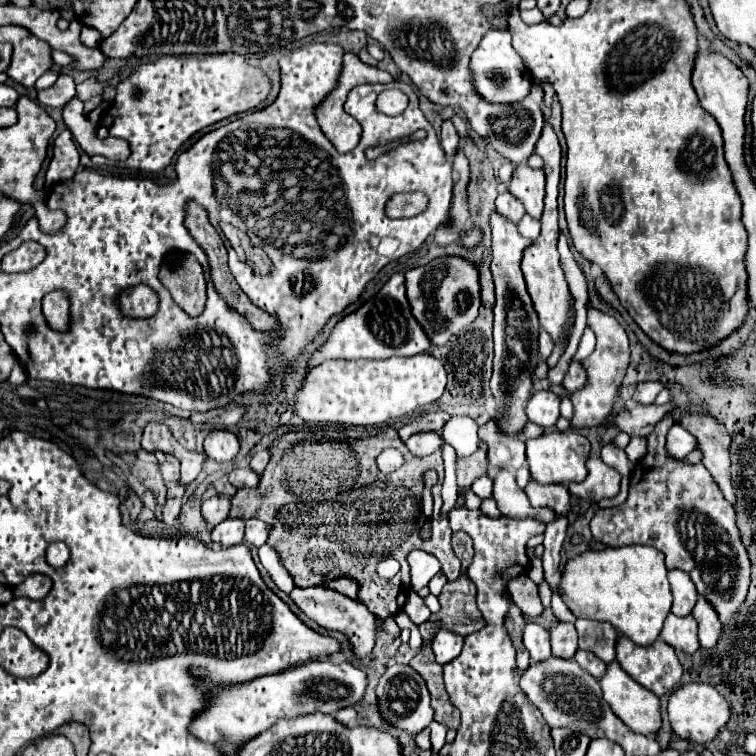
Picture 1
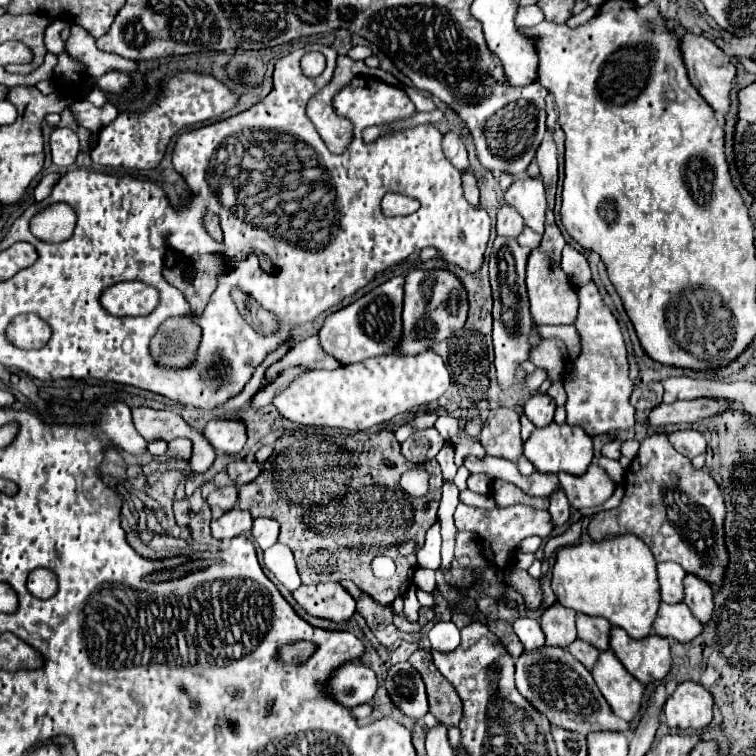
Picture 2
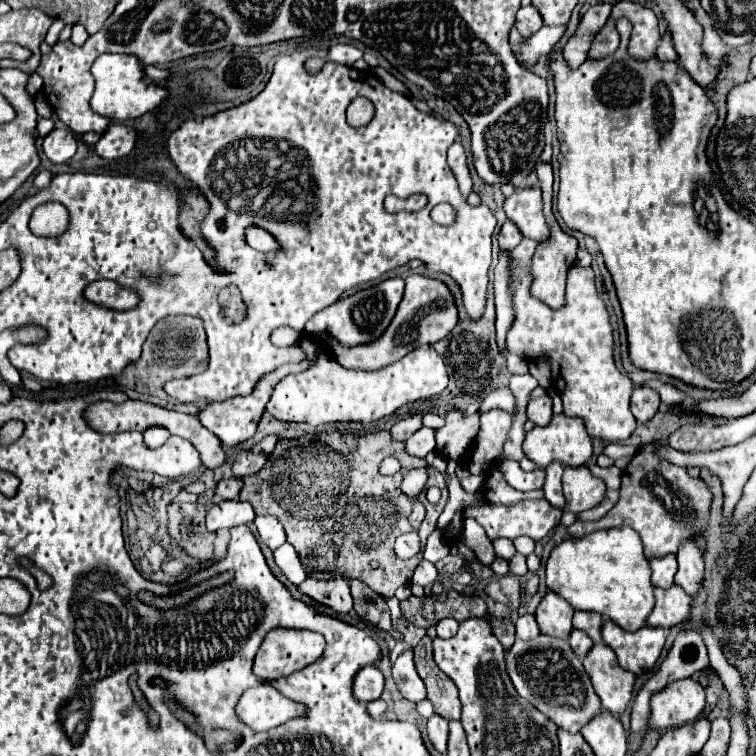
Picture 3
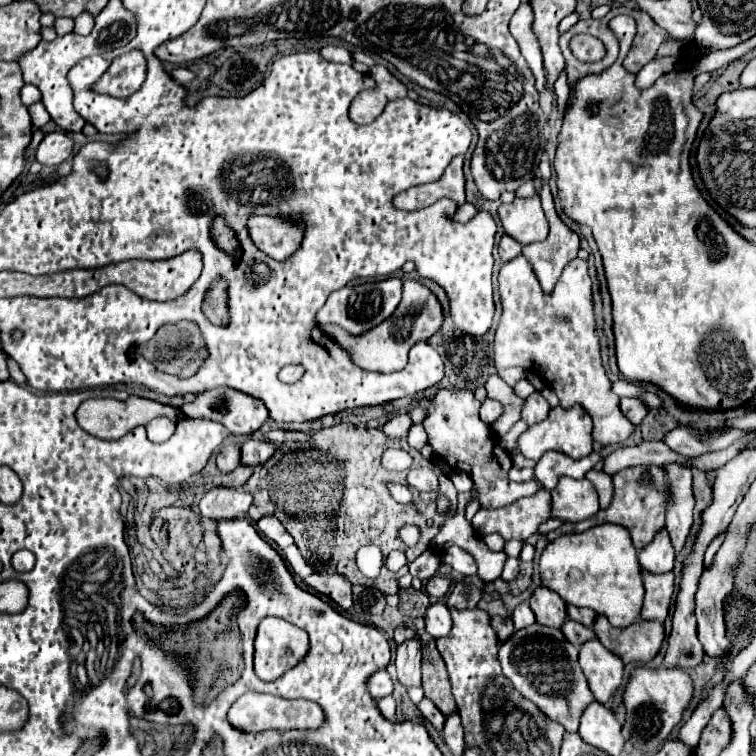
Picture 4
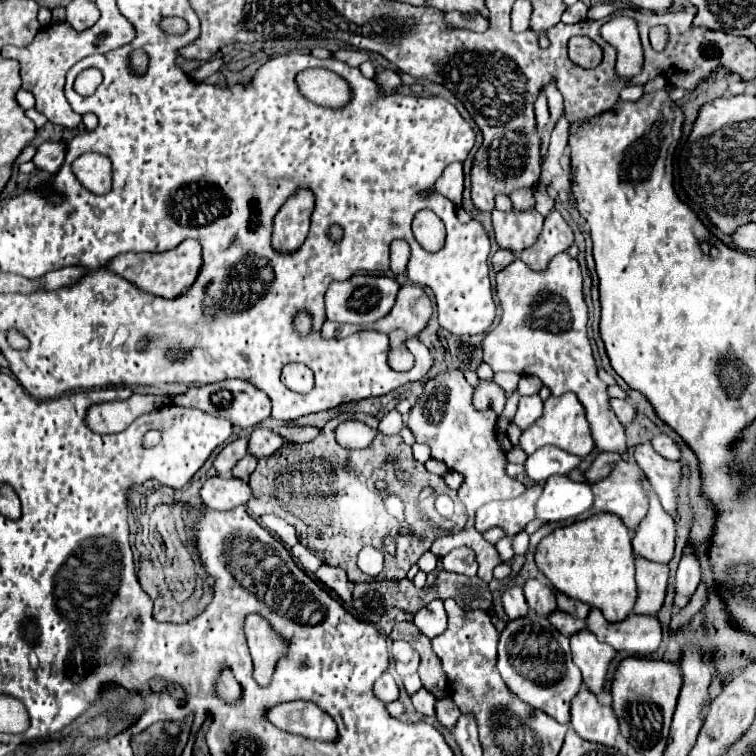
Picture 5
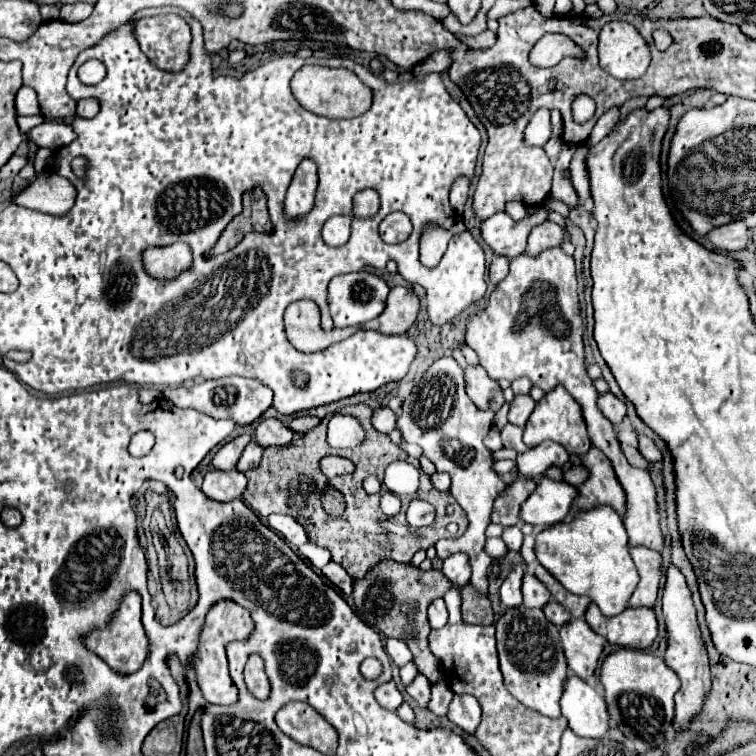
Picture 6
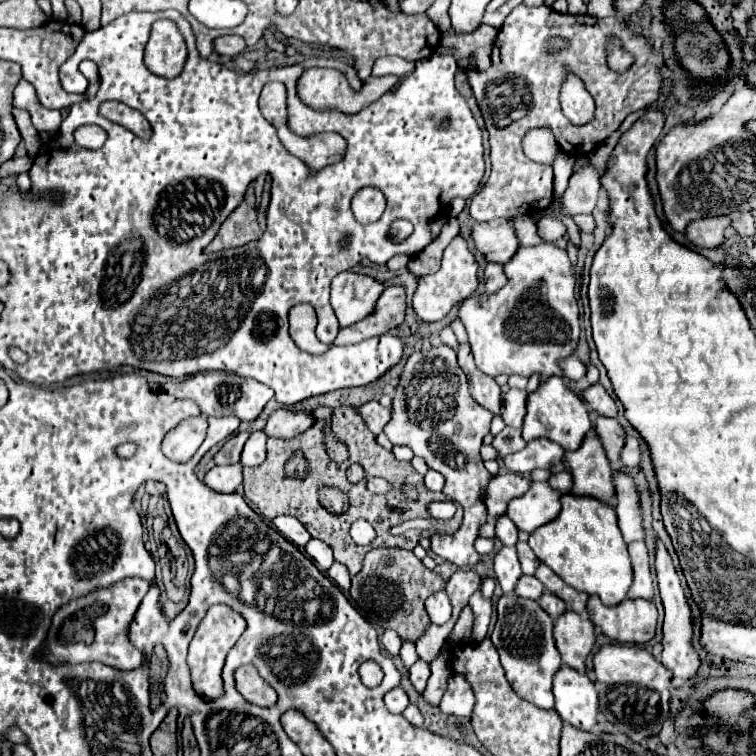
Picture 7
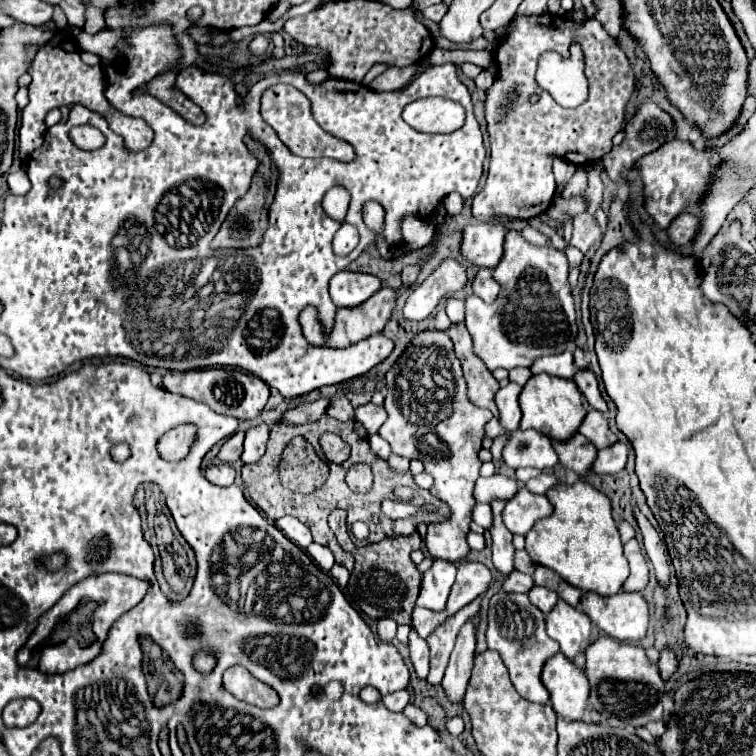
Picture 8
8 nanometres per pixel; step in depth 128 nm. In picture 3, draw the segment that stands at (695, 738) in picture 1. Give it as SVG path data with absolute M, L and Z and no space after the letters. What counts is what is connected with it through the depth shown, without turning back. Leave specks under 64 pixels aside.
M692 678L676 680L656 696L652 696L652 730L676 728L694 722L706 708L706 692Z

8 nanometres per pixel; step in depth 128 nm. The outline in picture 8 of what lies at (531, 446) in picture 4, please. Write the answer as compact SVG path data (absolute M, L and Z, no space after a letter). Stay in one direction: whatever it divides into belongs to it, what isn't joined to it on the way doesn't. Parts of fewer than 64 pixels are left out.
M550 374L532 376L526 382L520 394L520 408L522 408L522 422L520 422L522 430L534 428L558 442L572 438L584 420L584 414L588 414L588 402L578 392L574 380L566 380Z

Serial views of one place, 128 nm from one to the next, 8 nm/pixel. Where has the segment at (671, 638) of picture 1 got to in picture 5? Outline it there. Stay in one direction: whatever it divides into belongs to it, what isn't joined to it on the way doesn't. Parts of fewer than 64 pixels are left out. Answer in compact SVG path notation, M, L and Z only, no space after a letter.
M636 556L636 582L638 582L638 600L636 600L634 612L656 616L666 596L668 566L648 564L648 560L644 560L642 556Z

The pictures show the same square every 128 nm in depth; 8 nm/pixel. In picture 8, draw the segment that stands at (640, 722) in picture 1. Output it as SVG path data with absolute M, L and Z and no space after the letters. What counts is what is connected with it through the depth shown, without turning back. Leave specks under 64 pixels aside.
M560 600L560 604L556 604L550 614L546 614L546 620L548 636L552 636L552 640L560 644L560 652L568 660L574 660L574 656L588 646L592 622L578 608L572 608L570 604L564 604L564 600Z

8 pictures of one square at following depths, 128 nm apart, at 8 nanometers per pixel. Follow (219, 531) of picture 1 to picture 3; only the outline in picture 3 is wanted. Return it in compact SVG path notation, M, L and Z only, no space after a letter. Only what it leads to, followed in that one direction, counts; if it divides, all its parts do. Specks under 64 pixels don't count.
M226 500L210 508L206 516L206 528L210 532L222 530L222 528L234 528L240 524L250 524L254 520L254 510L248 502L240 500Z

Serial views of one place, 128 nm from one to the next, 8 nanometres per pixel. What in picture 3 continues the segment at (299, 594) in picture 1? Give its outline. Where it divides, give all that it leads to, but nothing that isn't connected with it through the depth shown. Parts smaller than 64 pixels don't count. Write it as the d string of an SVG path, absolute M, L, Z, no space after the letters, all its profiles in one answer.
M306 578L298 590L306 596L310 596L314 602L332 608L338 614L346 614L352 610L352 596L350 596L350 586L348 580L338 578L338 580L312 580Z

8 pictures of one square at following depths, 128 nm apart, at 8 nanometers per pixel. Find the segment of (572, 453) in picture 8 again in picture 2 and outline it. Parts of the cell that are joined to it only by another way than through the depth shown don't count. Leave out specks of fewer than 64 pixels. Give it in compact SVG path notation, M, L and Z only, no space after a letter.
M652 434L628 466L624 484L628 486L620 506L596 514L588 524L588 536L604 542L610 536L634 534L652 548L658 562L674 560L710 586L724 588L724 572L730 562L724 542L726 506L714 478L706 470L696 470L688 458L678 454L666 434Z

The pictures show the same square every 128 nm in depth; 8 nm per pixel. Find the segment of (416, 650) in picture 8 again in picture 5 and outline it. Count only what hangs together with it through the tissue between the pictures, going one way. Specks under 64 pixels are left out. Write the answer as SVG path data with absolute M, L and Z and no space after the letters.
M420 690L418 694L414 694L412 696L412 704L414 704L414 708L420 712L420 714L424 714L424 716L434 716L436 712L434 712L434 704L436 704L436 698L428 692L428 690Z

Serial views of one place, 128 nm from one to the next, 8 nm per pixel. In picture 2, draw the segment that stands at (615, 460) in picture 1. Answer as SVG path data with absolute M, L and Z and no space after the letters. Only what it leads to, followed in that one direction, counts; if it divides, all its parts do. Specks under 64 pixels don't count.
M600 458L600 462L598 462L606 472L608 472L608 476L616 482L616 484L622 484L622 480L624 480L624 468L622 468L622 464L618 462L618 460L610 460L610 458Z

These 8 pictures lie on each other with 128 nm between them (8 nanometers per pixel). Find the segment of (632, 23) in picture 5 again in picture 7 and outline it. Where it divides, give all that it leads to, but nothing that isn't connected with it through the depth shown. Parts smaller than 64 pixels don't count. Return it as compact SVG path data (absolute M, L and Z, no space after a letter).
M616 36L608 38L606 54L608 54L608 66L619 74L624 73L634 64L634 56L622 46L622 42Z

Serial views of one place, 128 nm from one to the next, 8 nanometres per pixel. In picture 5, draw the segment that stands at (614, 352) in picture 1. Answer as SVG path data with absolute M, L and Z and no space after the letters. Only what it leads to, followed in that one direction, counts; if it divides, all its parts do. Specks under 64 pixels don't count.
M566 252L558 254L548 270L544 272L534 272L530 270L520 258L516 258L510 266L500 270L496 274L496 294L500 298L502 306L502 320L500 324L490 330L484 338L484 362L492 366L494 372L516 372L516 374L530 374L538 376L544 386L550 388L552 396L562 396L562 392L574 392L578 400L582 402L586 416L590 420L592 428L592 438L596 442L596 448L602 452L618 452L622 454L624 460L630 460L628 448L626 448L626 436L624 436L624 426L616 418L614 410L610 408L610 396L608 396L608 386L598 378L598 366L592 356L592 346L588 340L588 306L584 302L582 294L584 278L580 272L580 264L576 258L568 256Z

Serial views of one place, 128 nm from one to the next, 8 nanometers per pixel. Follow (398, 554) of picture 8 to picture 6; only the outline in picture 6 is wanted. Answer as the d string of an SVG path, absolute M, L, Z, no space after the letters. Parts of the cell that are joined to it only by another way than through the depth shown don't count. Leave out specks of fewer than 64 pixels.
M380 562L374 572L368 576L354 580L354 606L356 614L370 626L384 632L386 638L398 638L408 644L408 648L414 654L414 664L418 666L420 674L424 674L430 684L436 684L440 680L442 668L440 660L430 652L428 648L428 620L426 620L426 608L432 600L442 598L452 588L452 582L440 572L440 570L428 570L422 572L420 568L414 568L410 564L396 564L396 562Z

